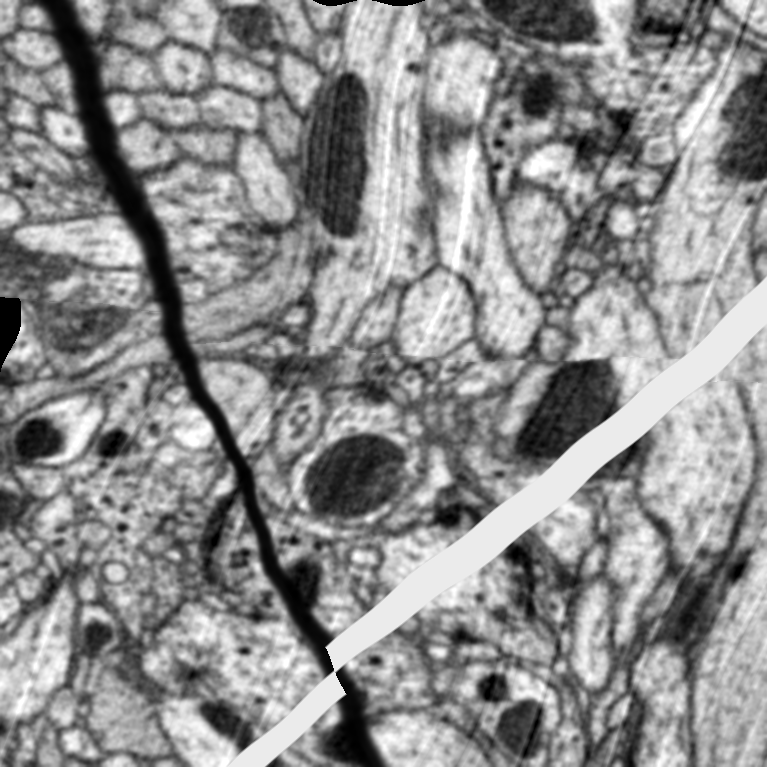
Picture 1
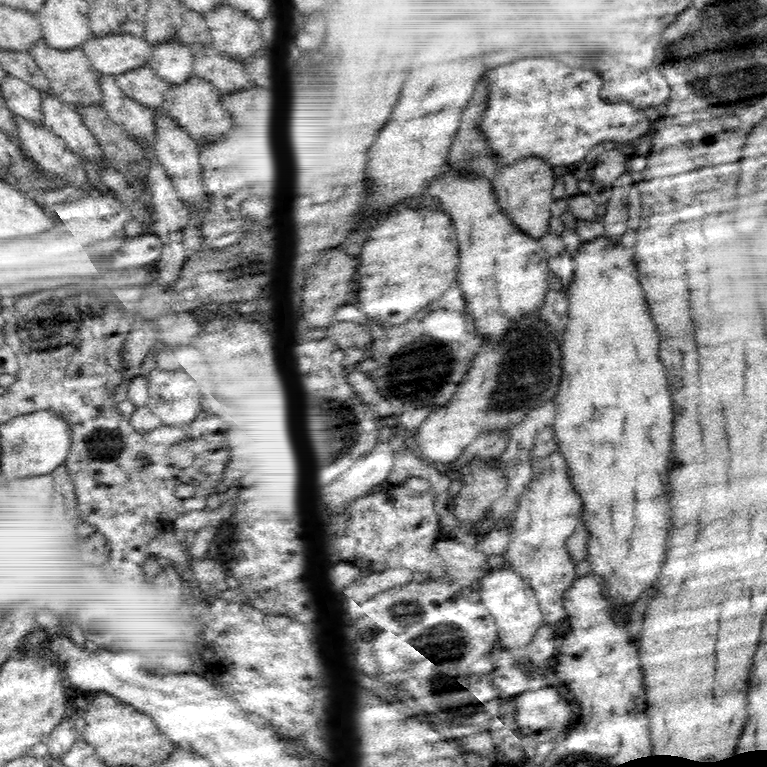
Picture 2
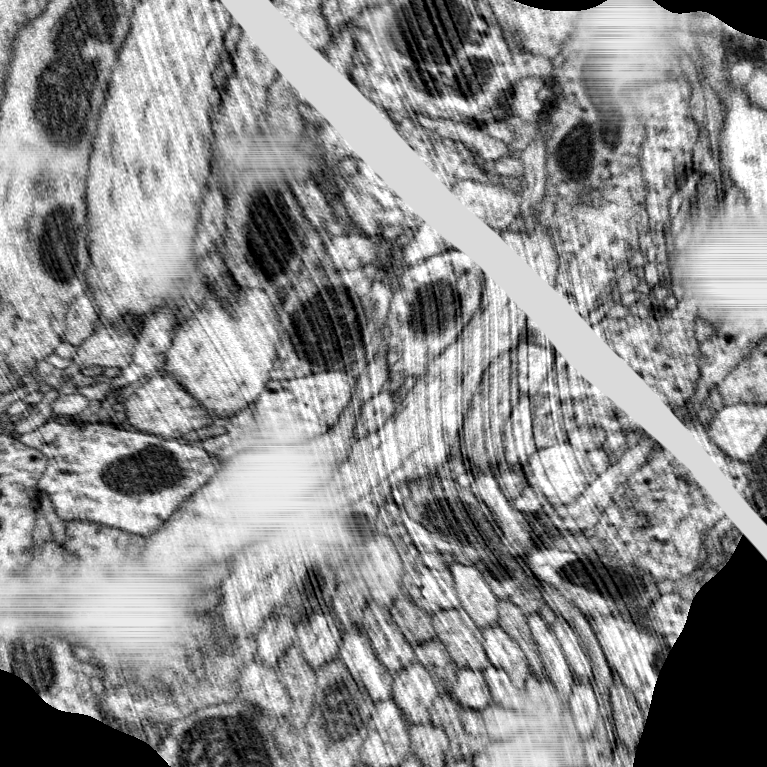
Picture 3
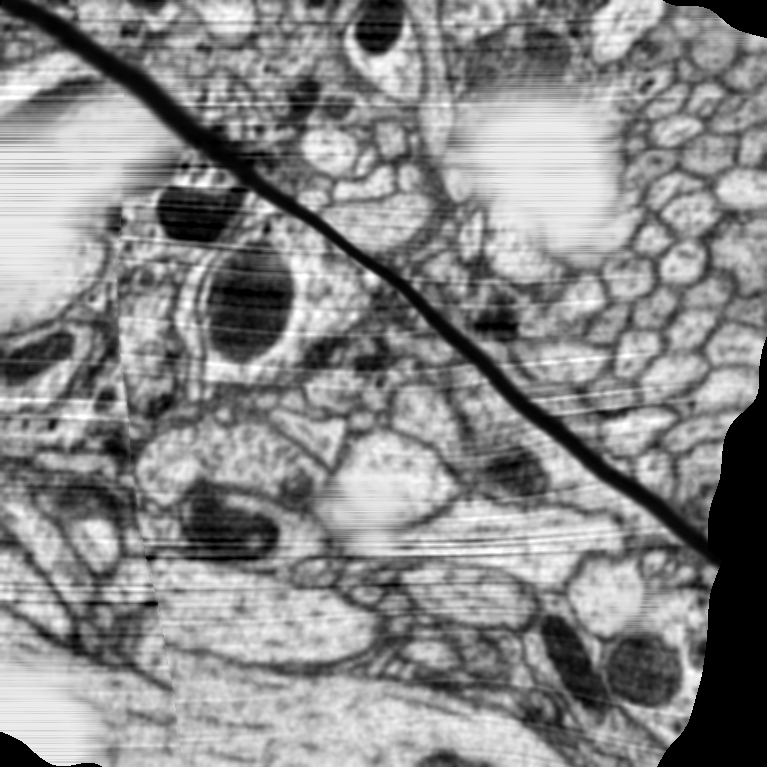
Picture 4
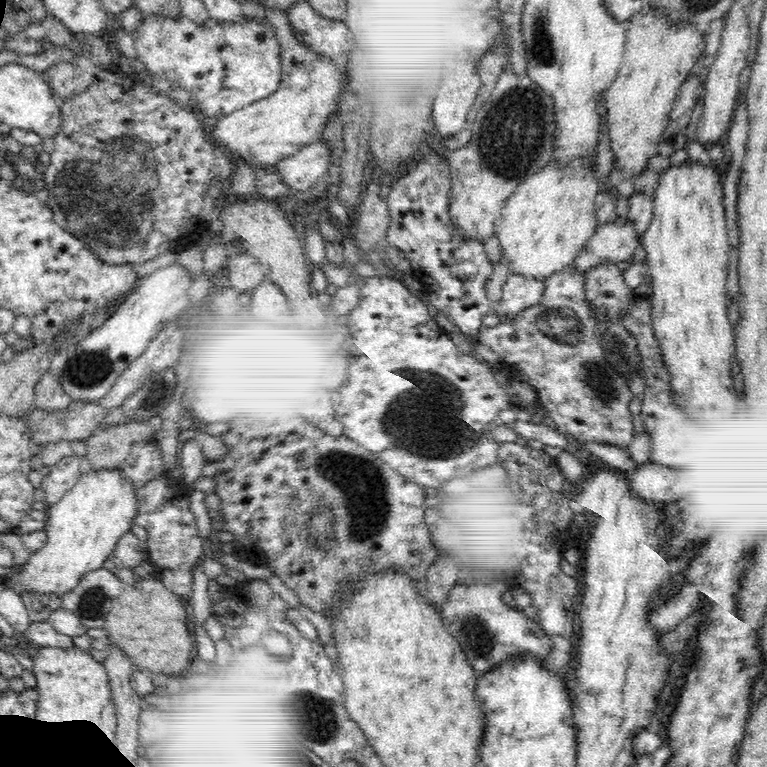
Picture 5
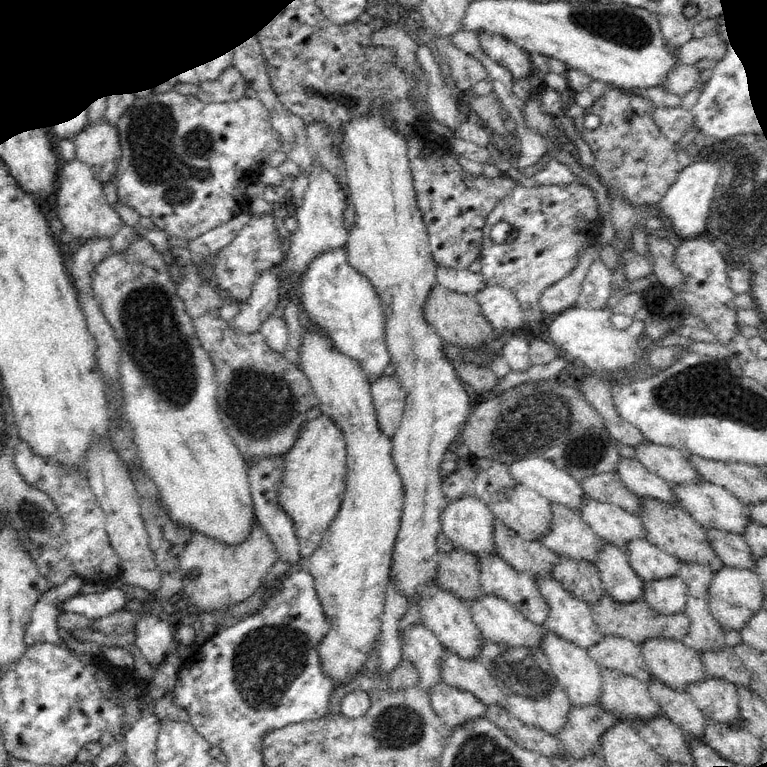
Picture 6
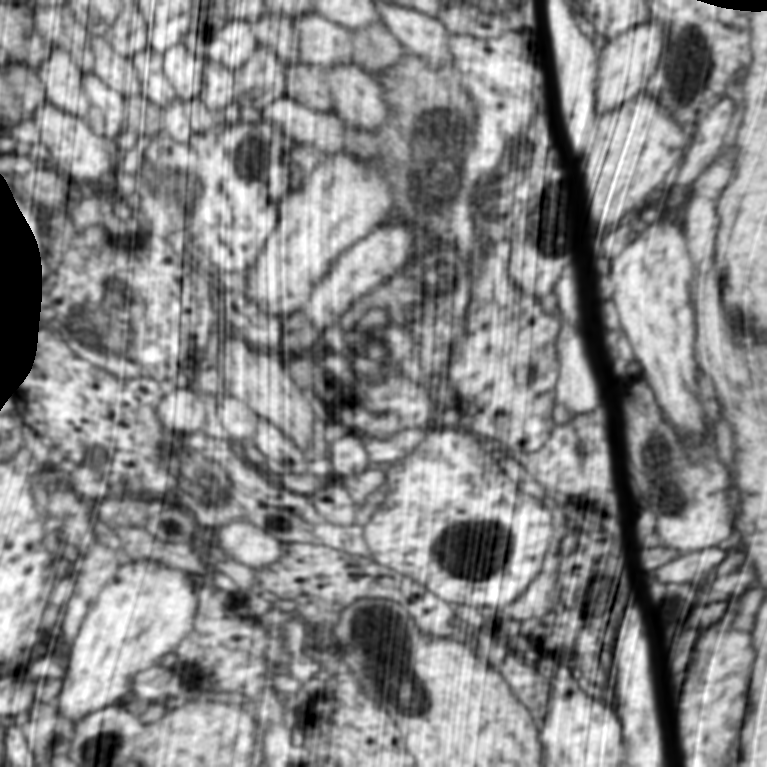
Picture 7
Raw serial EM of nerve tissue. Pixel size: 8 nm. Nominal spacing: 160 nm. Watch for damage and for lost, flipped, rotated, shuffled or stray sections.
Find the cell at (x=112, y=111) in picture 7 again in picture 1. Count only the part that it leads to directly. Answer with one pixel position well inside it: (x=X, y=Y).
(x=66, y=130)

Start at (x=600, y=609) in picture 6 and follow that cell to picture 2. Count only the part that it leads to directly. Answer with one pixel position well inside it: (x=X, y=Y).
(x=167, y=21)

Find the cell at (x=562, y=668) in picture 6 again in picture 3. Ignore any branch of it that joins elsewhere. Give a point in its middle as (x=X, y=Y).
(x=384, y=746)

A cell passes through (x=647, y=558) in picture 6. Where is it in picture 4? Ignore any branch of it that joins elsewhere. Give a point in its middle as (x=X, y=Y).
(x=653, y=237)

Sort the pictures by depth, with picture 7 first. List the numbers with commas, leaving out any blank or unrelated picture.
7, 5, 4, 1, 2, 3, 6

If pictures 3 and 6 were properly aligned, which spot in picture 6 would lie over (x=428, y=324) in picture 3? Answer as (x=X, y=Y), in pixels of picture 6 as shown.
(x=348, y=343)

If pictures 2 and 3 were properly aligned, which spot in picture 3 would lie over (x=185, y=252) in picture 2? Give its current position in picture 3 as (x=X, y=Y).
(x=491, y=554)

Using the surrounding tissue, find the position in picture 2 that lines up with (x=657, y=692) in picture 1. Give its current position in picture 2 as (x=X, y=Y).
(x=606, y=602)

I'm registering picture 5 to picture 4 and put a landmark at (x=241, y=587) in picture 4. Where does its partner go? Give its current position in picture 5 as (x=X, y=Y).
(x=668, y=346)

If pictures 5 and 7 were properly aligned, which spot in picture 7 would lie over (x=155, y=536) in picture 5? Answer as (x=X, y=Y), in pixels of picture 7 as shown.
(x=199, y=657)

